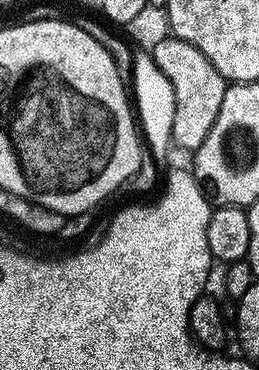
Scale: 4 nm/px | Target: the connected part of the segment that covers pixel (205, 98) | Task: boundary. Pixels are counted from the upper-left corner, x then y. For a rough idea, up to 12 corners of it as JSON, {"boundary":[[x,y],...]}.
{"boundary":[[190,42],[150,53],[174,88],[171,143],[206,142],[226,81]]}

